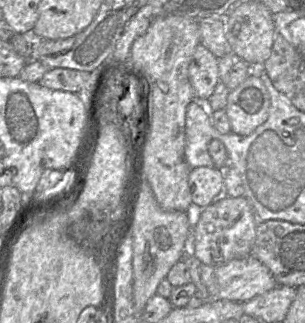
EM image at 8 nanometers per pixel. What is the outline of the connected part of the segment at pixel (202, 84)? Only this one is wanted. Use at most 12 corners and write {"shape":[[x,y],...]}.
{"shape":[[201,43],[189,66],[195,99],[206,103],[219,82],[218,58]]}

